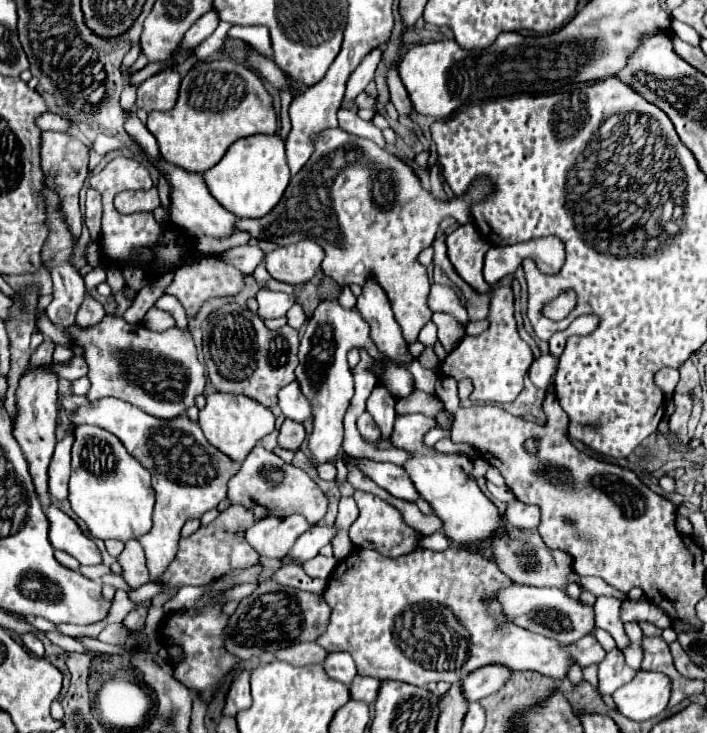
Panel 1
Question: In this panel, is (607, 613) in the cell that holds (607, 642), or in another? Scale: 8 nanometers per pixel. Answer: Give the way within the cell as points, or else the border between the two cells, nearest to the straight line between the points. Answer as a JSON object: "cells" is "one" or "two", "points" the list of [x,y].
{"cells":"two","points":[[597,628],[601,628],[602,630],[606,630],[606,632],[609,632],[612,635],[612,638],[614,638],[614,640],[616,641],[617,647]]}

